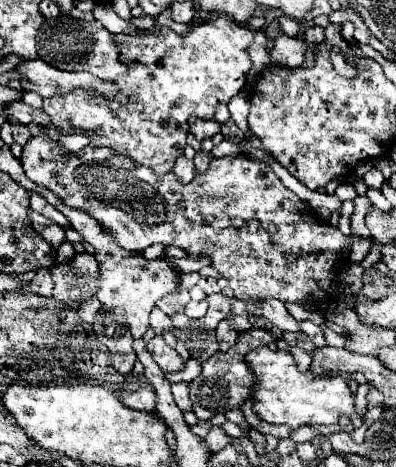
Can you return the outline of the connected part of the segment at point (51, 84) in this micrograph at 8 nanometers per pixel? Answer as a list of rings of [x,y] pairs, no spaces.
[[[24,60],[22,66],[16,66],[22,76],[22,90],[32,90],[42,98],[52,98],[58,88],[74,90],[76,86],[84,86],[84,90],[94,90],[94,94],[106,94],[110,100],[126,102],[126,96],[120,94],[118,86],[112,82],[104,82],[90,72],[64,72],[58,70],[44,60]]]

